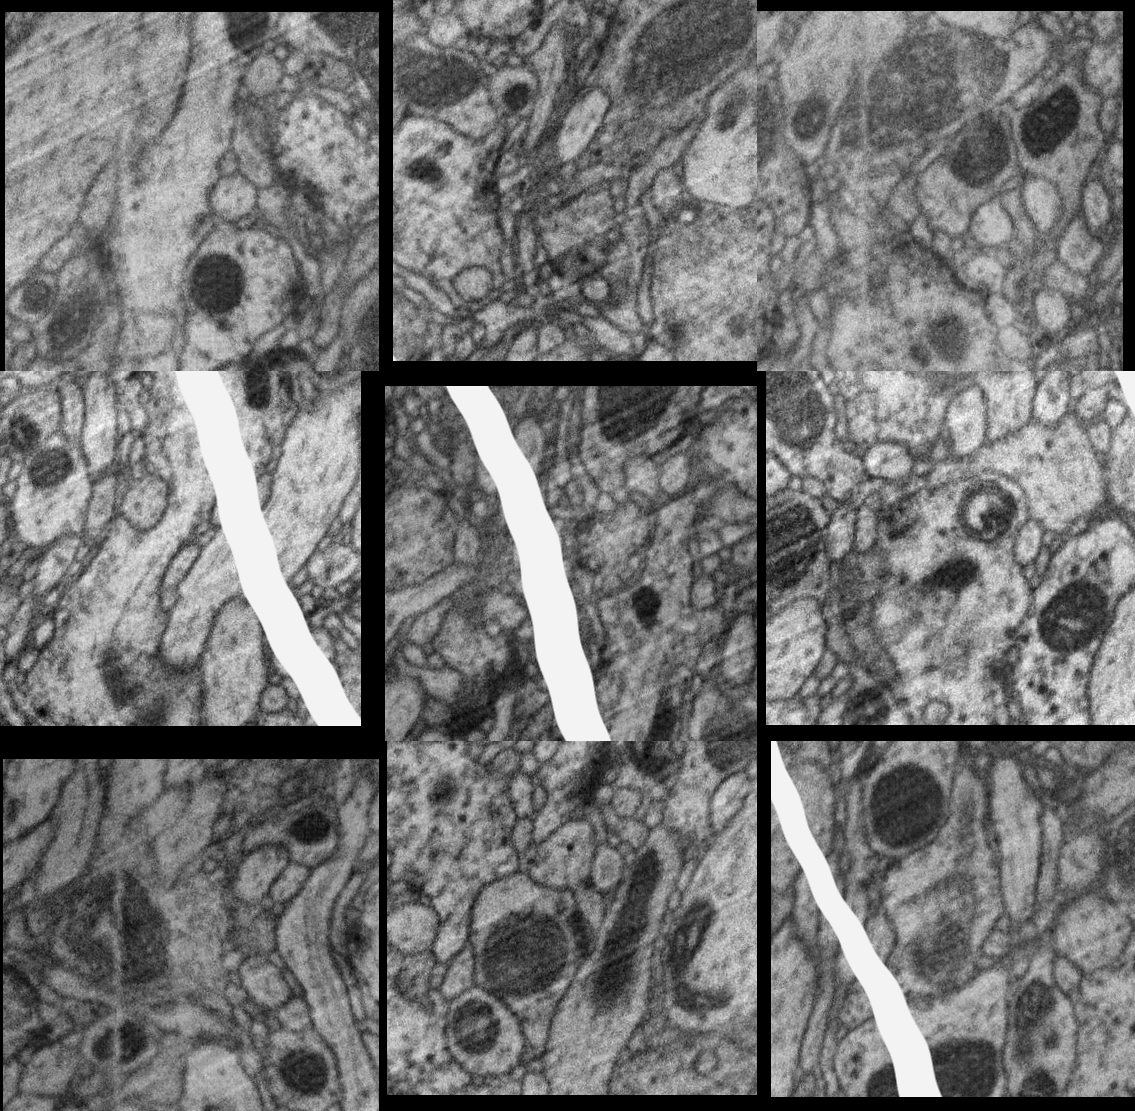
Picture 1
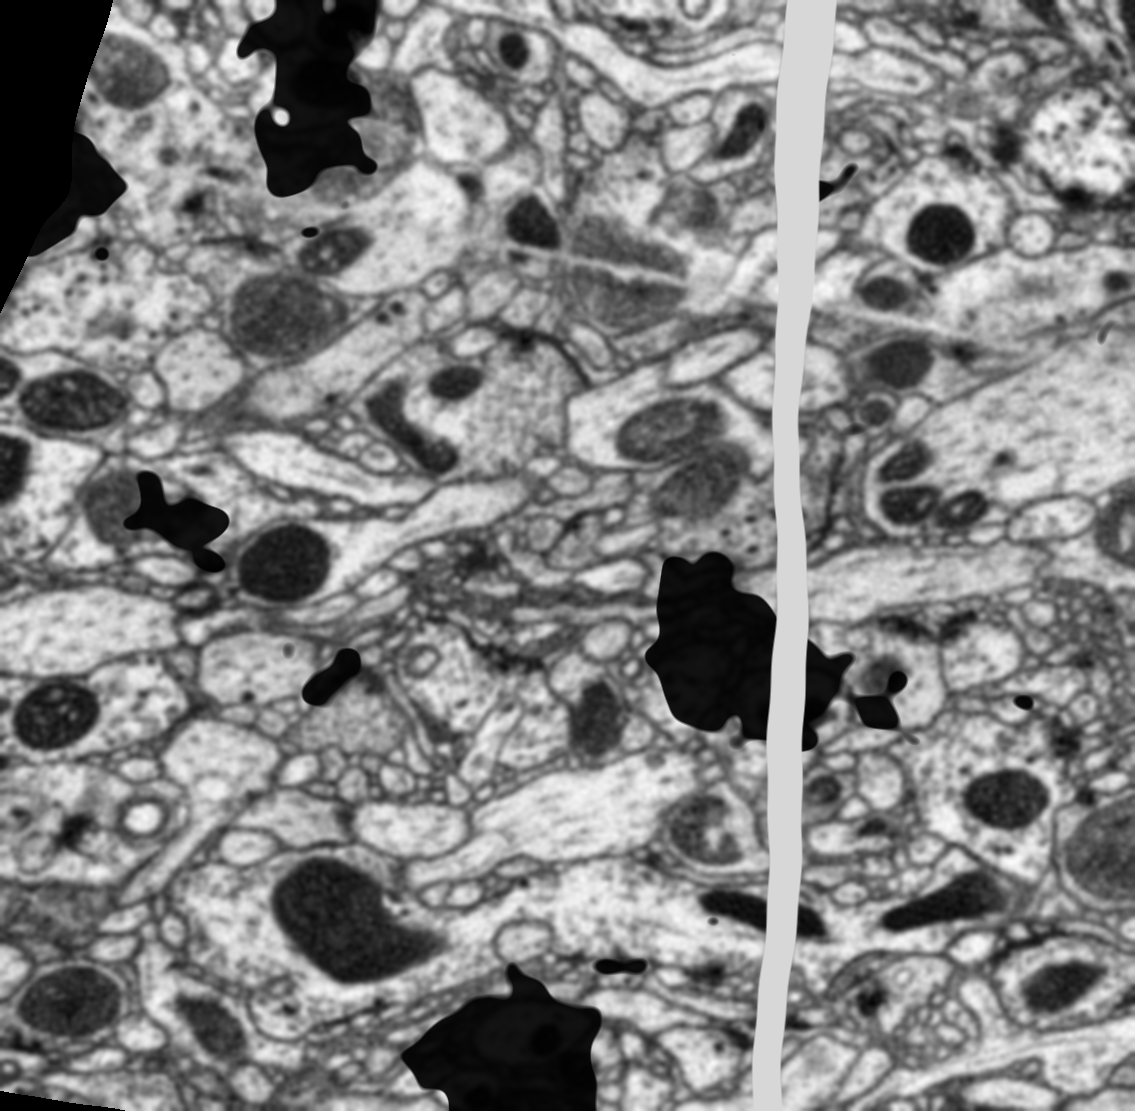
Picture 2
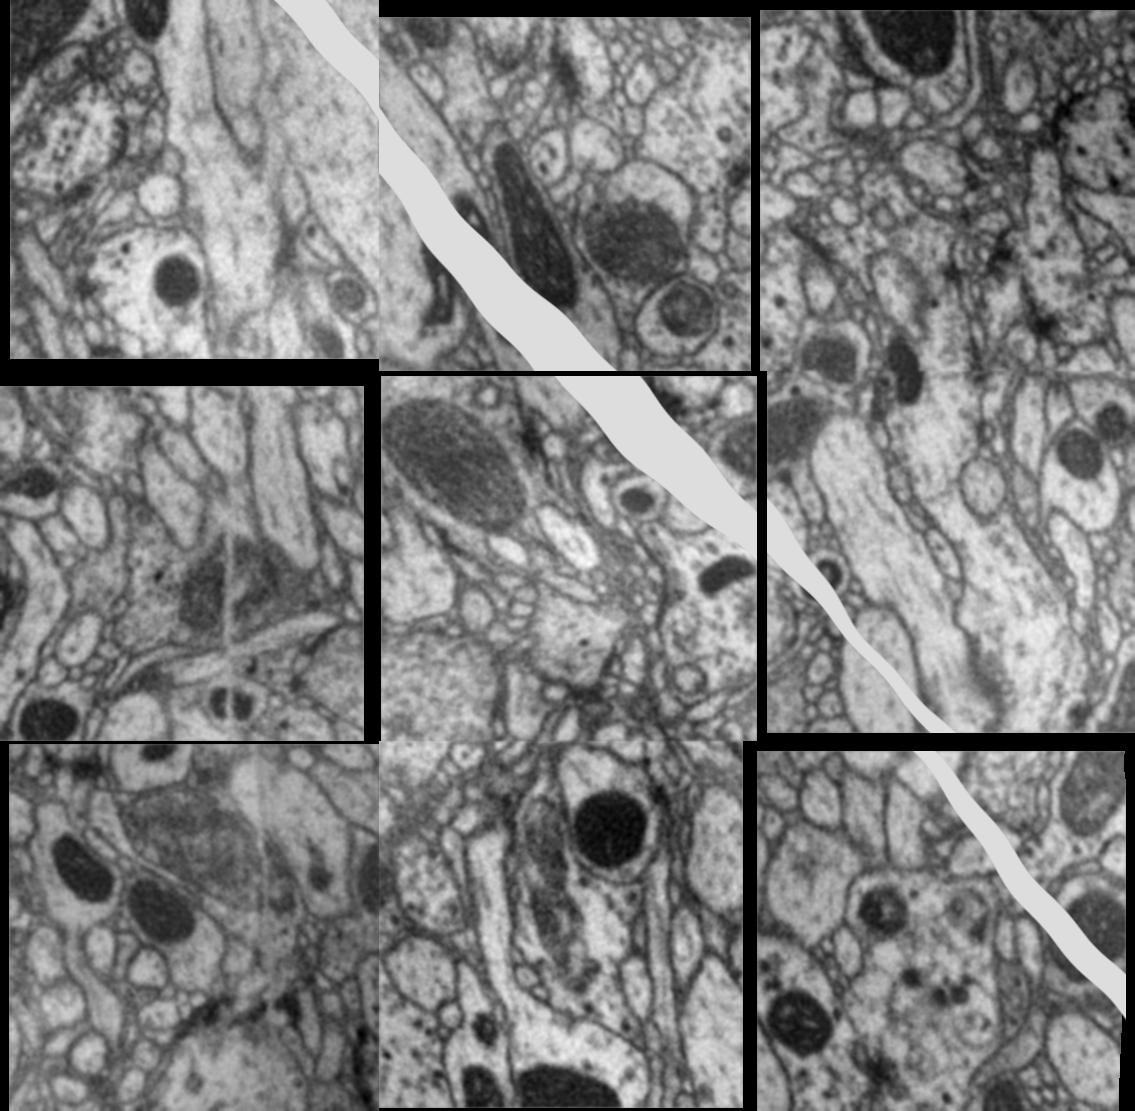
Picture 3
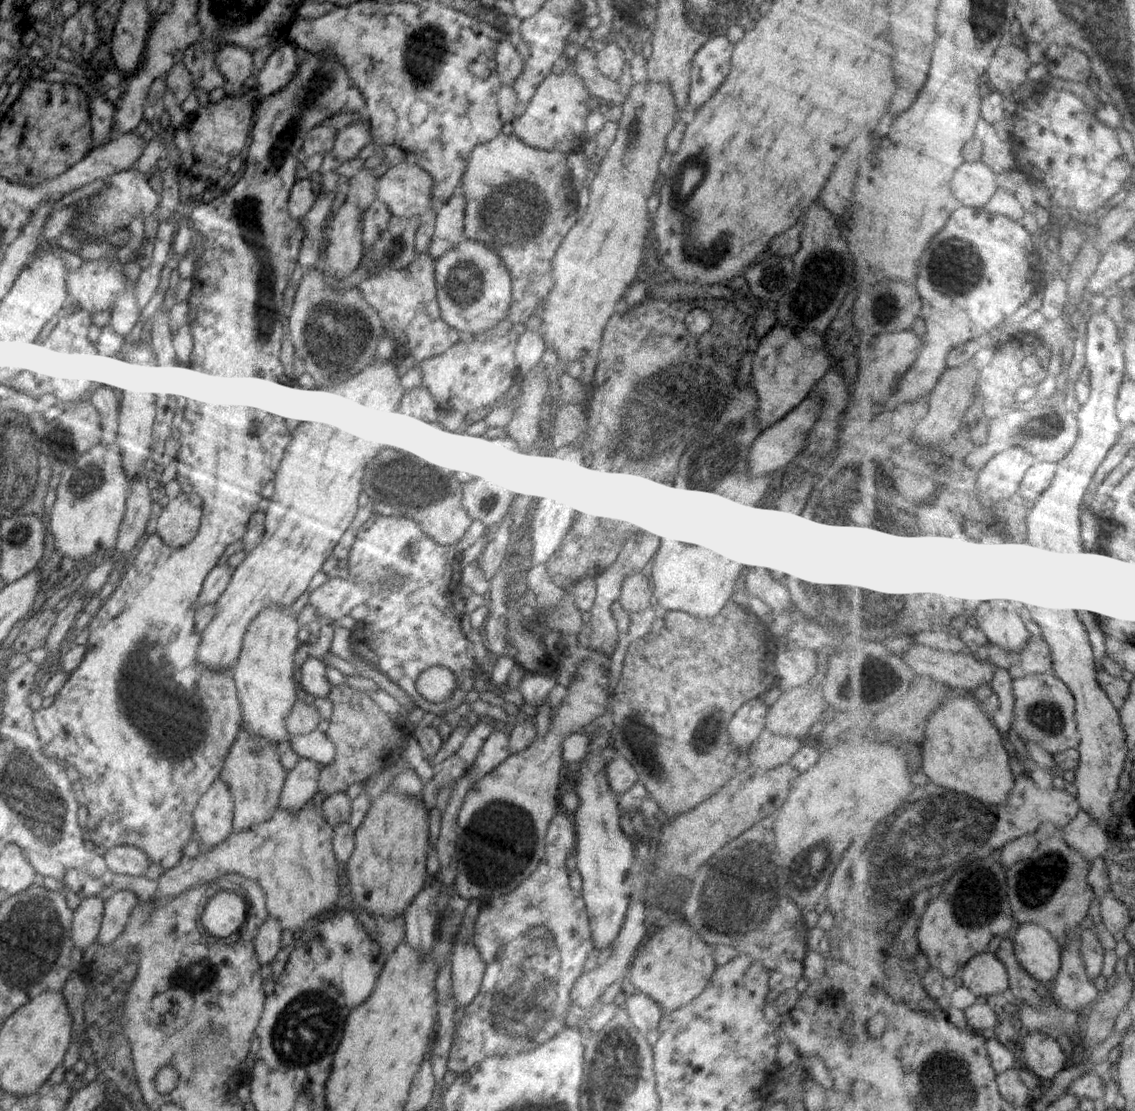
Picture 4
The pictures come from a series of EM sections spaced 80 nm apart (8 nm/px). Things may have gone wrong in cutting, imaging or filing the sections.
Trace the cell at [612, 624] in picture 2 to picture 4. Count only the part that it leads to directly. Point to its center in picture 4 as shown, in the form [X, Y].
[488, 500]

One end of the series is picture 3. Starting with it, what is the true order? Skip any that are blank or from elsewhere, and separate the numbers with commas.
3, 1, 4, 2

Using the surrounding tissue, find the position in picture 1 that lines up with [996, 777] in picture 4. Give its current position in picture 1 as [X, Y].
[1005, 16]

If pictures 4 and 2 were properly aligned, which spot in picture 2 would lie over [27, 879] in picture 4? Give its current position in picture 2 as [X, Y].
[130, 1017]

